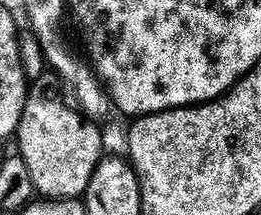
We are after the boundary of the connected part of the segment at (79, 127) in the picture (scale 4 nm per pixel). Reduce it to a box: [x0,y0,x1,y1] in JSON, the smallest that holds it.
[16,74,104,199]

